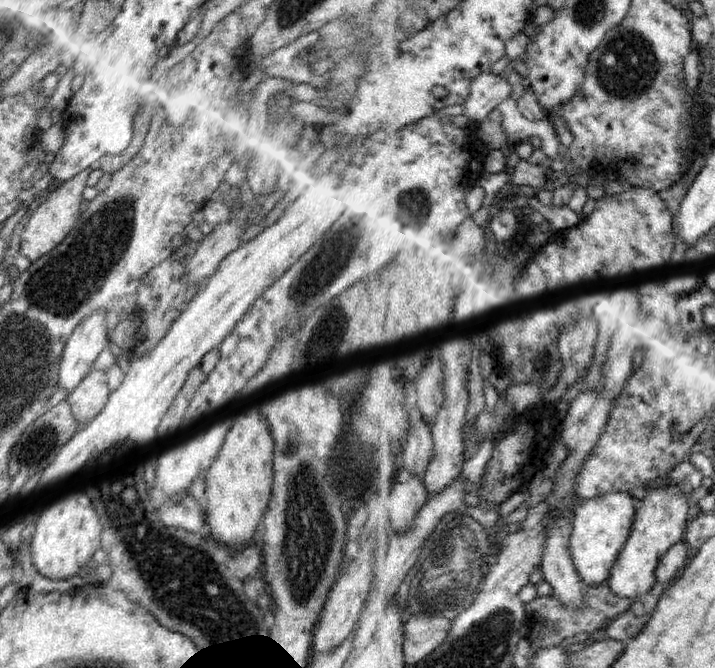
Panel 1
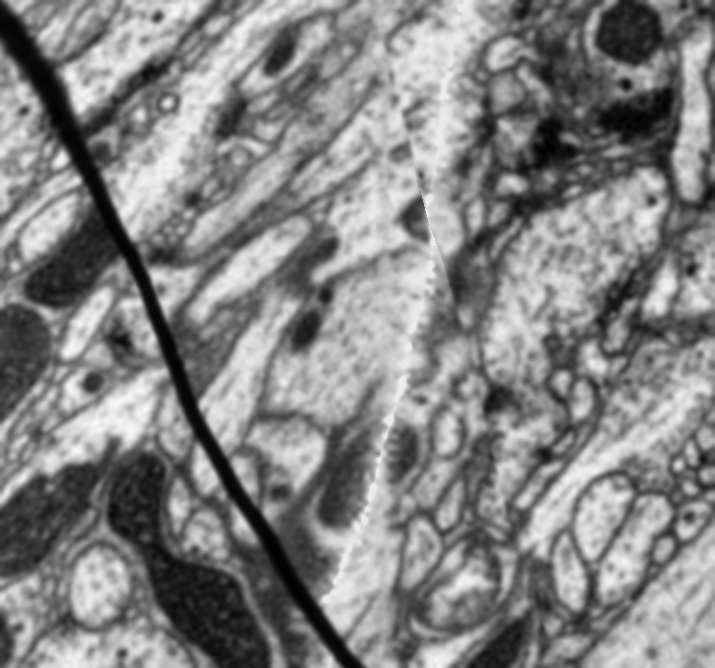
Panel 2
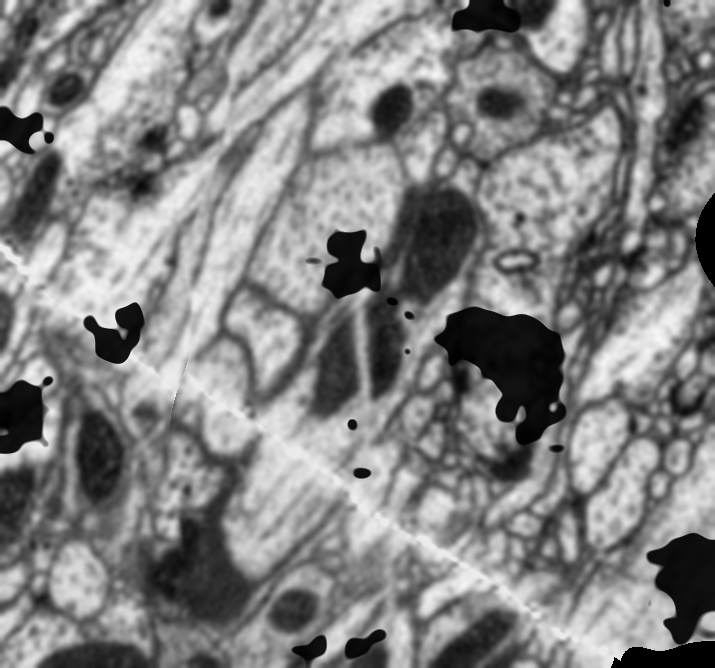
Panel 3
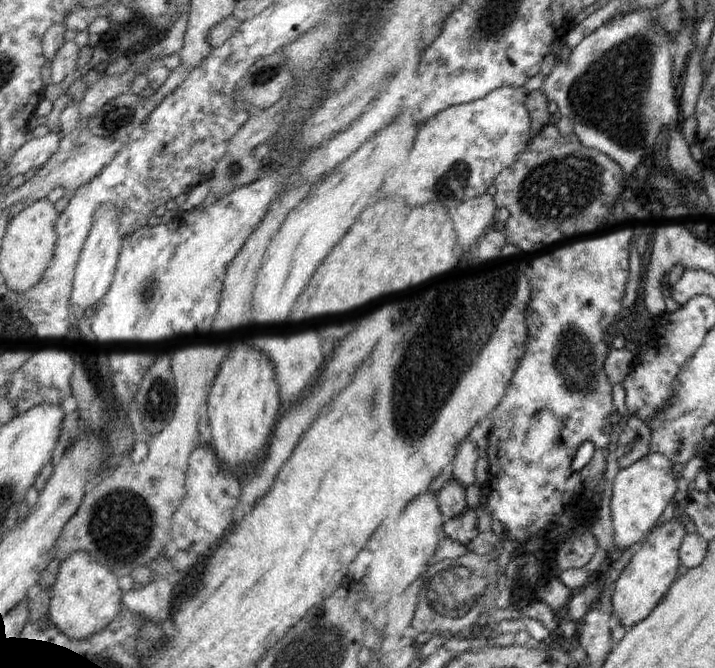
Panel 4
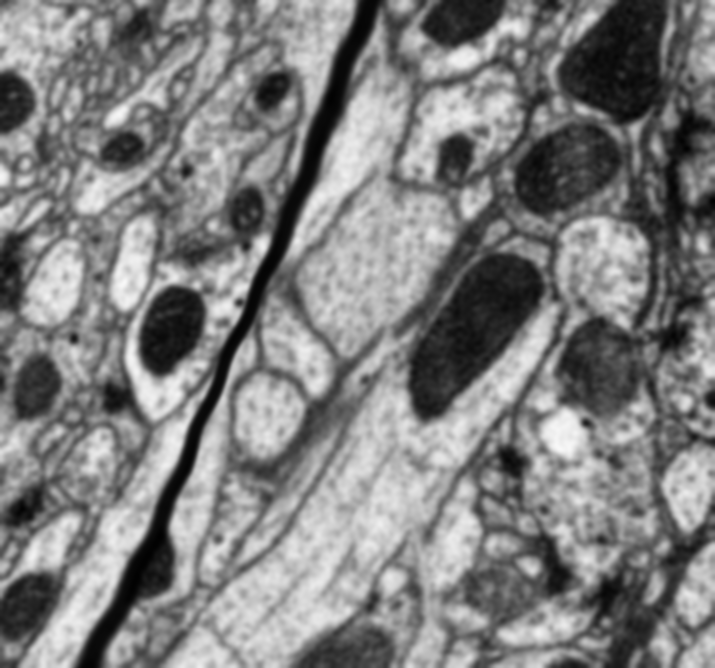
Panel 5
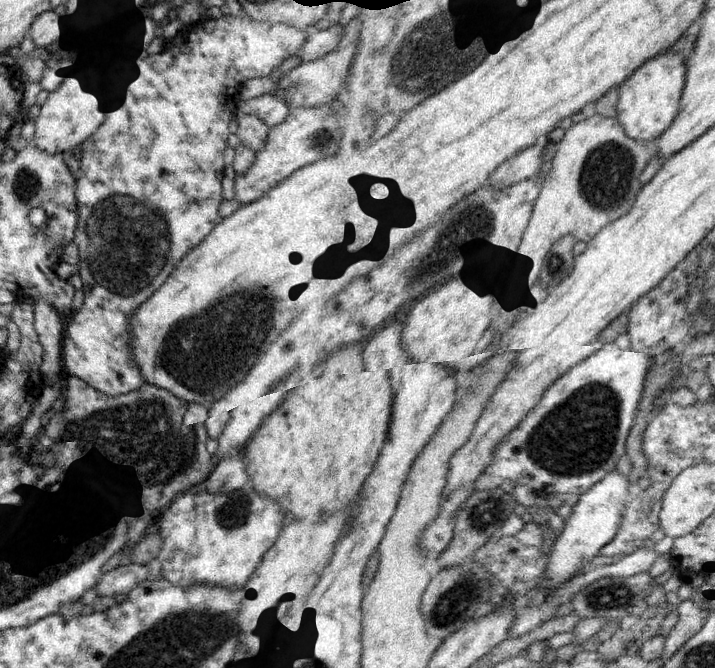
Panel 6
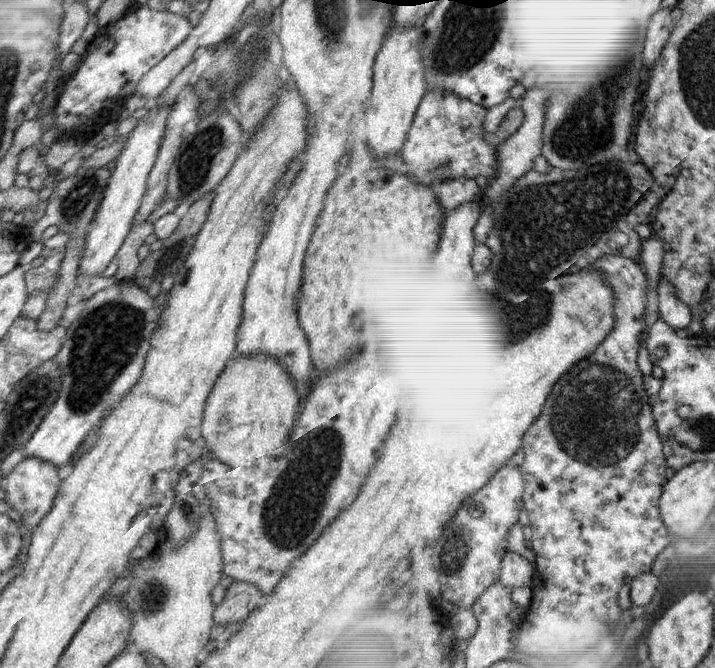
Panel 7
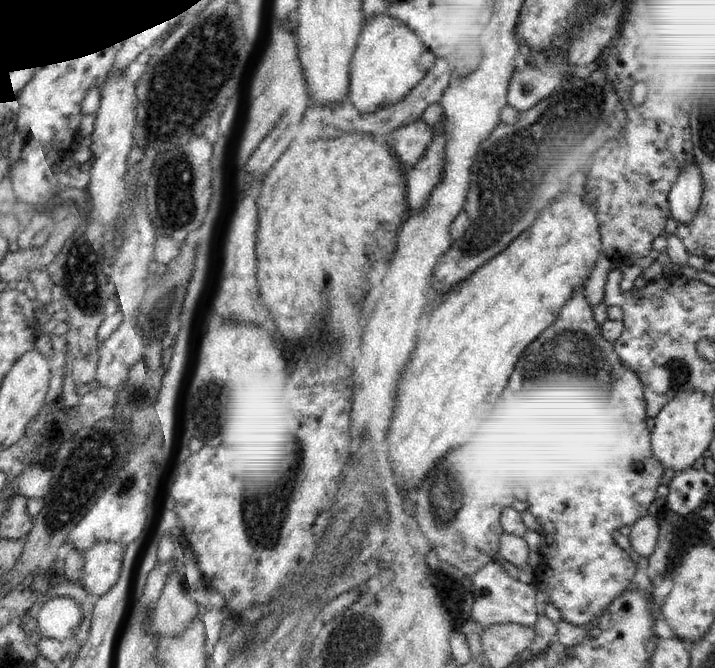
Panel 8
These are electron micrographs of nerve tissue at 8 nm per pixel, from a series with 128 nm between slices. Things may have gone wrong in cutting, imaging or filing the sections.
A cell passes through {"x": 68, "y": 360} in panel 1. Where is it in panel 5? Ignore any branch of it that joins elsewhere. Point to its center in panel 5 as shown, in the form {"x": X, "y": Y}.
{"x": 139, "y": 246}

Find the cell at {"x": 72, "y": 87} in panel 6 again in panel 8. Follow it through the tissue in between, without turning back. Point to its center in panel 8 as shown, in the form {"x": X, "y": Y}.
{"x": 683, "y": 431}

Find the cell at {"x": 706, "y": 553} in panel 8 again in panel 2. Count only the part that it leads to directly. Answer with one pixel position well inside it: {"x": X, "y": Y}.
{"x": 623, "y": 572}

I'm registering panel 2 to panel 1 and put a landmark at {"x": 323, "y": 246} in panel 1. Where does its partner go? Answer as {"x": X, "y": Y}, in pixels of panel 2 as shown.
{"x": 296, "y": 266}

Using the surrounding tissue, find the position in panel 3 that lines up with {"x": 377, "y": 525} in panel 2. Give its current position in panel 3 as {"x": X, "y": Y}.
{"x": 361, "y": 447}

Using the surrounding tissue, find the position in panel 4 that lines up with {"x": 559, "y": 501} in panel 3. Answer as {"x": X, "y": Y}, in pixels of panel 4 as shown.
{"x": 581, "y": 568}

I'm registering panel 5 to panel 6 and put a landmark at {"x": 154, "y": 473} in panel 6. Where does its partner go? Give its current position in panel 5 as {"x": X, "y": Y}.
{"x": 556, "y": 147}

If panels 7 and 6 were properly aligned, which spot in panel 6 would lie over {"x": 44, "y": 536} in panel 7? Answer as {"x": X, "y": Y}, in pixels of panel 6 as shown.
{"x": 657, "y": 264}

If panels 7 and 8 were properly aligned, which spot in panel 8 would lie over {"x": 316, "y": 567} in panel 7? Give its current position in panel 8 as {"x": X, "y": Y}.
{"x": 295, "y": 560}

